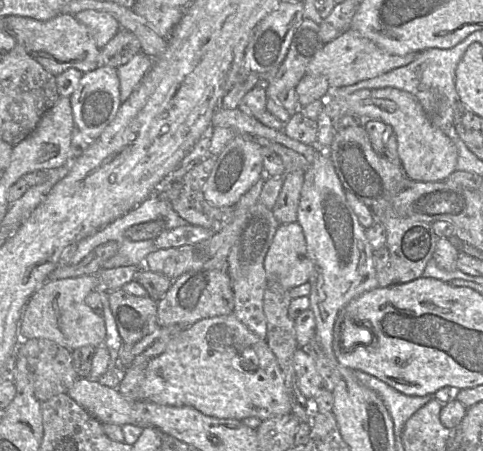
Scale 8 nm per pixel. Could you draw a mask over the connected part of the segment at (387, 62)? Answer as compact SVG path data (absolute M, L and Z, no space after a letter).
M353 29L347 30L336 39L324 44L314 55L307 66L306 74L324 76L332 90L357 84L363 80L380 76L396 68L408 65L421 52L411 52L406 55L392 55Z

